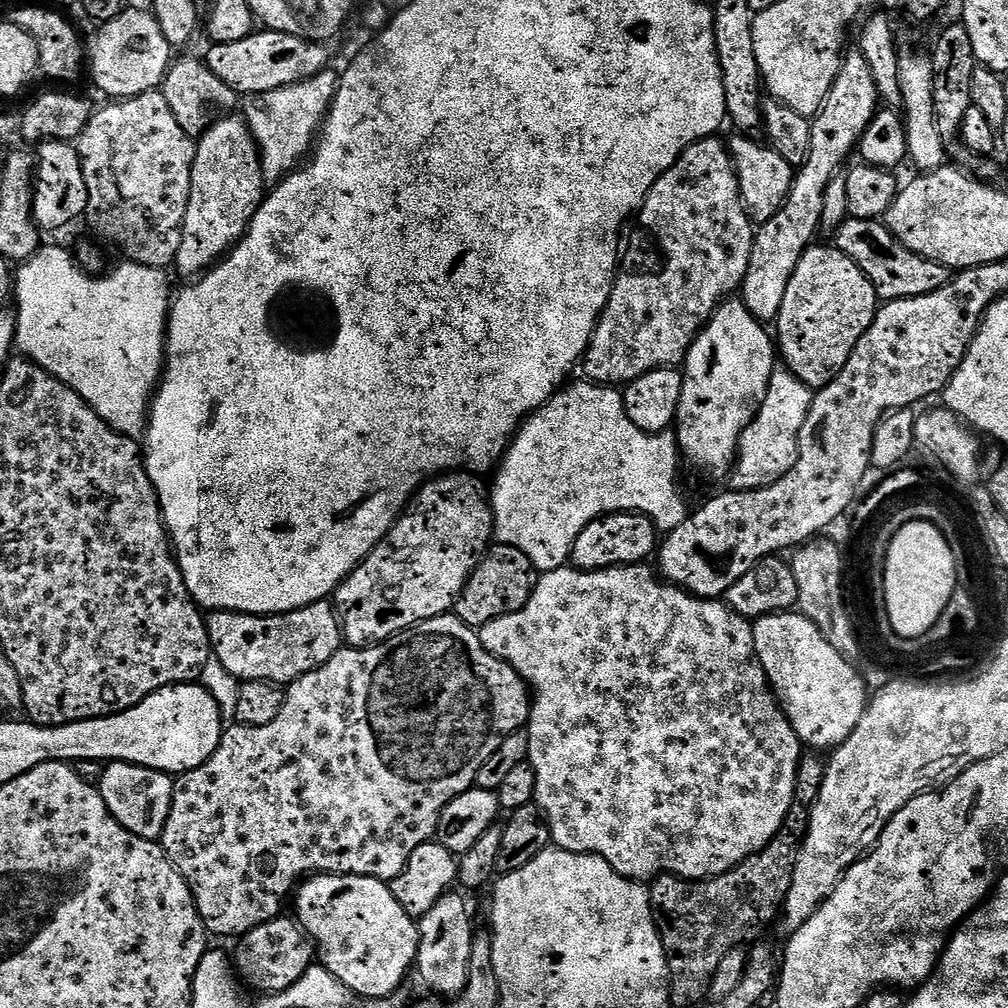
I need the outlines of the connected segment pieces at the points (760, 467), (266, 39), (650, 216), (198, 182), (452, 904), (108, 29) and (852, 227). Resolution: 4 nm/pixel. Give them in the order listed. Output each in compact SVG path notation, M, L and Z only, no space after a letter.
M780 366L773 371L770 386L766 390L766 398L762 402L758 414L750 422L750 426L746 426L746 430L740 436L740 446L736 453L734 467L730 472L730 477L732 476L731 487L733 489L765 488L766 485L773 484L792 469L800 449L800 431L806 422L806 414L812 405L813 395L813 389L808 388L787 368Z
M257 30L242 38L242 42L212 44L206 63L218 78L222 78L222 82L226 82L226 86L230 86L230 90L247 98L297 84L325 71L329 67L328 47L327 43L303 40L294 34Z
M708 136L705 140L691 144L678 158L678 162L674 162L674 166L670 166L670 170L666 170L666 174L662 174L662 178L658 178L658 182L654 182L650 194L644 200L644 205L640 207L639 220L640 229L629 240L627 237L626 247L622 252L622 267L616 273L610 302L606 302L600 315L600 321L596 324L592 340L584 352L582 369L584 368L585 374L588 375L585 377L594 384L626 386L631 380L642 378L642 374L653 372L656 368L675 368L683 365L684 359L688 357L690 346L695 342L701 328L707 324L721 303L727 301L735 293L732 291L735 288L737 291L743 285L746 270L750 266L750 254L756 241L756 228L752 217L749 216L748 210L744 206L744 199L740 196L740 180L736 176L736 166L732 163L729 145L725 141L723 144L716 136Z
M240 114L224 116L199 137L196 146L190 182L190 202L186 206L186 222L182 226L182 246L178 246L175 271L180 271L184 276L192 276L188 278L196 278L219 264L228 255L236 241L246 235L248 223L259 210L265 195L266 181L264 167L260 161L260 147L256 145L256 139L252 137L248 121Z
M453 890L438 898L433 909L418 920L420 945L414 968L422 974L425 989L440 998L460 996L470 978L470 958L476 932L472 928L472 912L459 894Z
M129 6L125 8L122 14L118 14L118 18L114 18L110 22L99 25L100 33L96 36L96 41L90 44L90 72L92 68L92 80L96 83L96 88L100 92L105 92L108 98L127 98L129 96L141 96L147 92L155 92L164 83L164 76L168 72L170 65L174 60L174 49L166 42L166 34L162 34L162 26L158 26L155 15L151 11L143 12L140 8Z
M849 218L835 229L835 247L842 250L842 254L854 261L870 278L877 297L881 301L901 300L914 298L922 294L930 294L942 286L946 286L950 279L950 270L945 264L927 260L919 256L903 244L894 235L883 219L857 220Z

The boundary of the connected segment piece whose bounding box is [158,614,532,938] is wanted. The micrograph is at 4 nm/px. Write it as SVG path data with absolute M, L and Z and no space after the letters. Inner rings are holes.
M455 614L427 620L370 648L341 647L330 662L287 685L282 714L278 714L270 726L248 728L244 724L233 723L225 727L216 753L202 767L183 773L175 781L170 818L166 818L166 826L158 842L164 847L174 870L178 870L190 886L196 912L204 919L204 927L209 933L213 937L243 938L250 930L277 920L285 911L284 903L293 899L296 889L309 876L369 876L385 882L398 878L398 874L406 870L410 854L435 837L442 810L446 810L455 796L475 785L482 762L502 746L506 736L521 731L531 713L532 698L524 679L506 661L487 652L477 629L463 624Z

